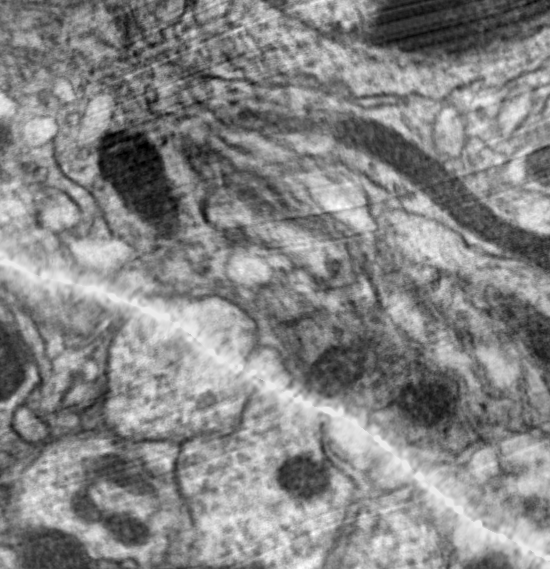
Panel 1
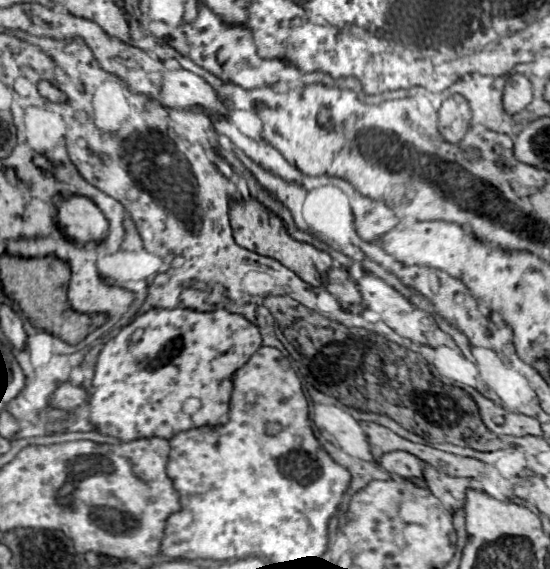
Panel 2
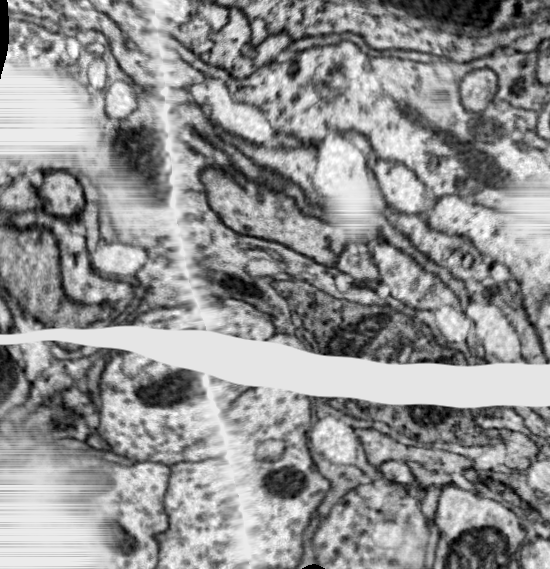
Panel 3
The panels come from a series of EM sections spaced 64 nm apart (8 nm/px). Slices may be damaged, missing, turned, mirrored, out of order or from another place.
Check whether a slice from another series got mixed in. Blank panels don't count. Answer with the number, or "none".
none

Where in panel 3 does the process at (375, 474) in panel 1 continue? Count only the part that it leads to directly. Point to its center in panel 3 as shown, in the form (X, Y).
(398, 472)

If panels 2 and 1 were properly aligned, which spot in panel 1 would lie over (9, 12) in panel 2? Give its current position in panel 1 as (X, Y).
(19, 27)

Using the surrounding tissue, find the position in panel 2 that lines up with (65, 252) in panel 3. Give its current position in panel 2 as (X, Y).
(80, 265)

